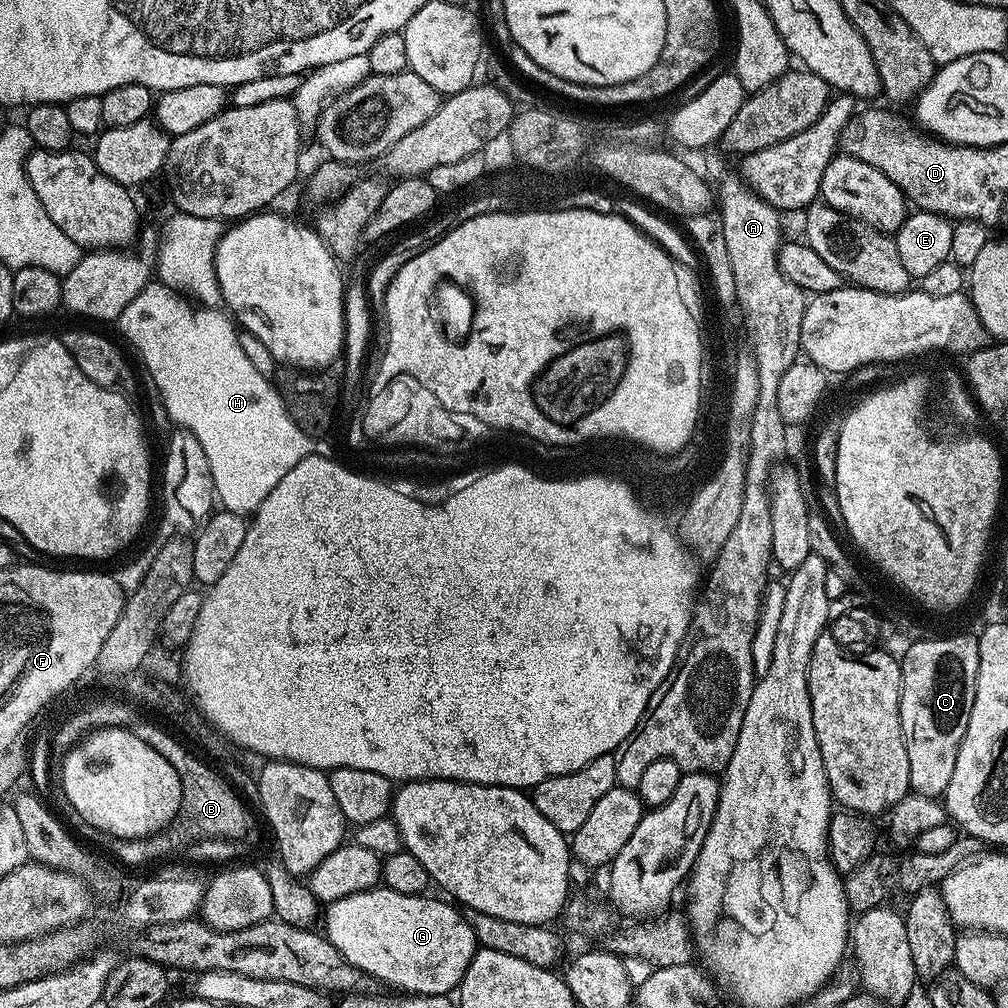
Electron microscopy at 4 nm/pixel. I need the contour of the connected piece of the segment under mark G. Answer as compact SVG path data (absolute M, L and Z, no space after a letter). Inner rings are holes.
M377 886L365 892L350 894L346 898L338 898L323 909L323 935L345 963L365 977L373 976L389 984L392 987L389 989L417 996L446 996L455 993L466 974L466 966L478 951L476 935L457 907L442 900L431 900L430 897L428 894L398 894L398 890Z

